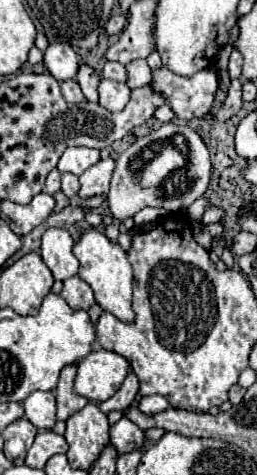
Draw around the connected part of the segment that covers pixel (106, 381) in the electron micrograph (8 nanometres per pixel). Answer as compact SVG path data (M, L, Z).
M91 352L77 366L75 392L95 404L101 404L119 390L129 372L129 366L129 360L117 352Z

